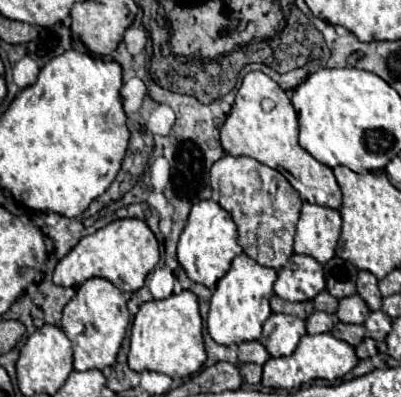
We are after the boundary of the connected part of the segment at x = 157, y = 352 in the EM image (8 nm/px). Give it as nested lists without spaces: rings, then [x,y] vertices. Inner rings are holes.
[[[182,290],[164,300],[144,302],[134,316],[130,334],[128,366],[136,372],[152,370],[162,372],[170,378],[184,378],[198,372],[206,362],[204,338],[202,338],[202,317],[199,301],[194,292]]]

